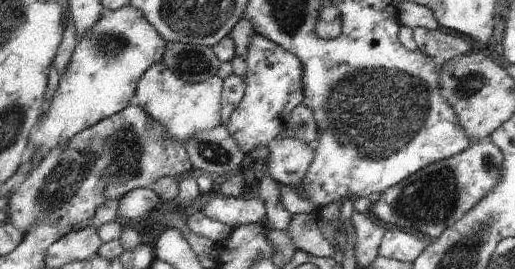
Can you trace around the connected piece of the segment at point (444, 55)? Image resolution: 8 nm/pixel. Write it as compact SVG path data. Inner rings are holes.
M425 27L413 28L412 34L418 50L441 63L475 50L474 42L465 40L461 35L453 36L447 32L429 30Z

